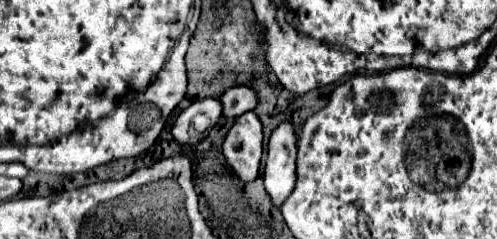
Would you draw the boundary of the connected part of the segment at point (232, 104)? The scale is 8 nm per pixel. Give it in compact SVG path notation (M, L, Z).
M235 86L229 88L221 98L223 106L223 116L225 118L237 118L257 106L257 94L249 86Z

